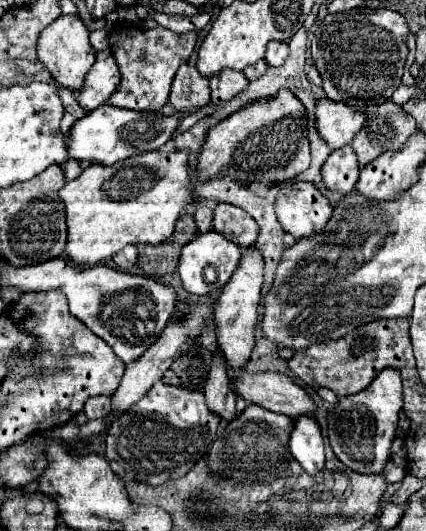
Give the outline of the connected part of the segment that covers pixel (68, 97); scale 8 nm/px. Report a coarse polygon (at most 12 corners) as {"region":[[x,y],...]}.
{"region":[[58,87],[66,109],[62,131],[68,133],[88,111],[80,107],[76,95]]}

